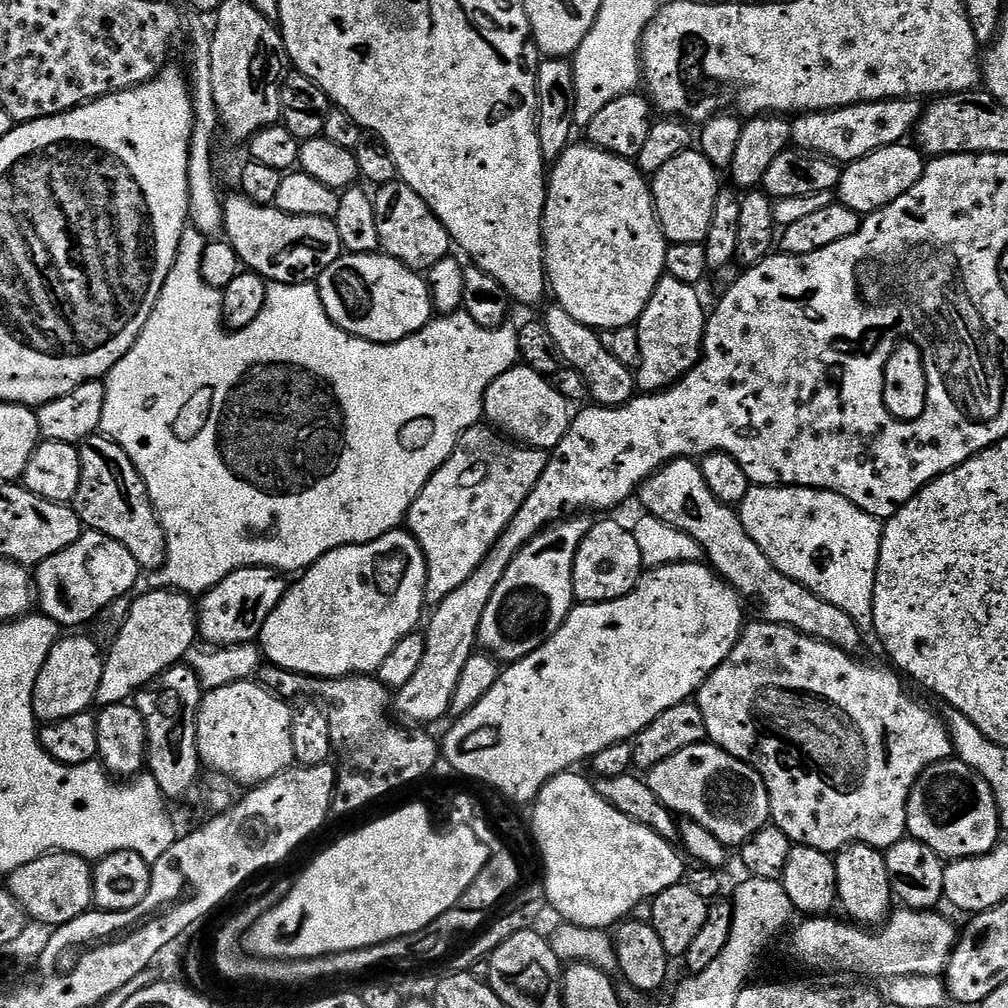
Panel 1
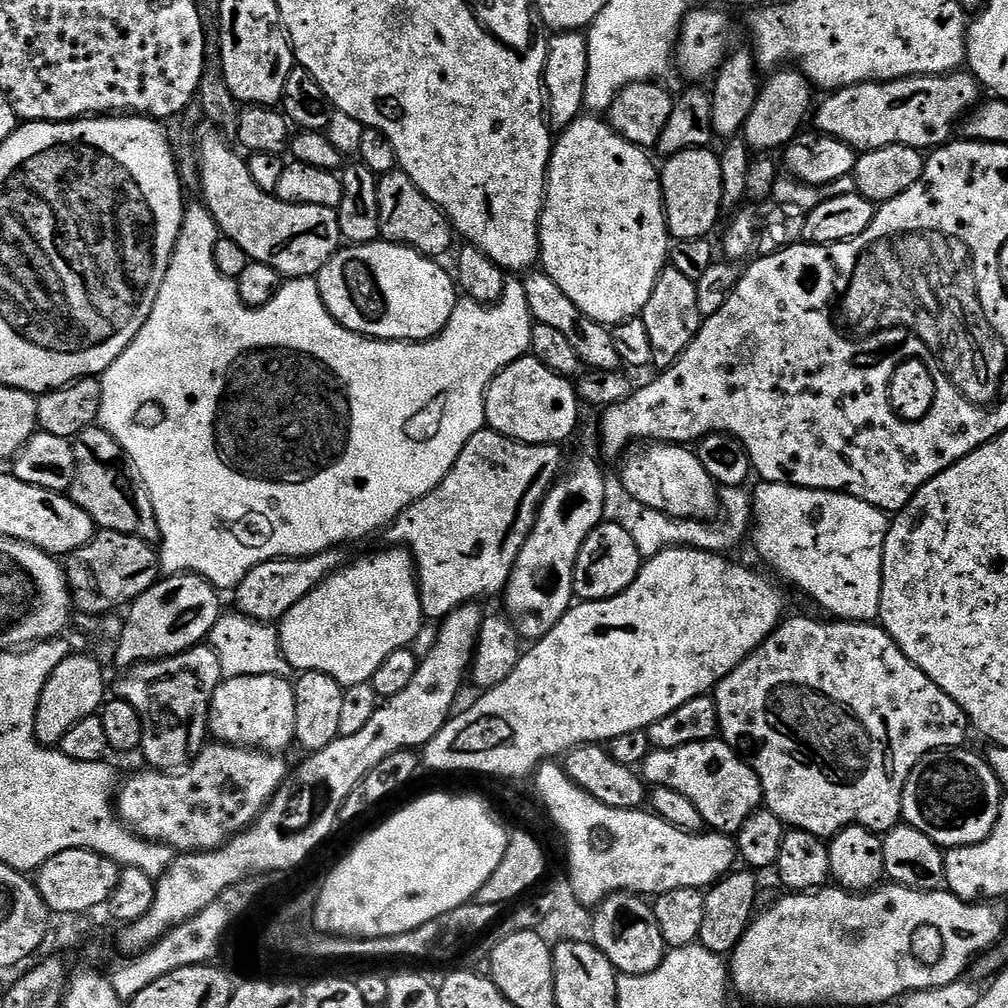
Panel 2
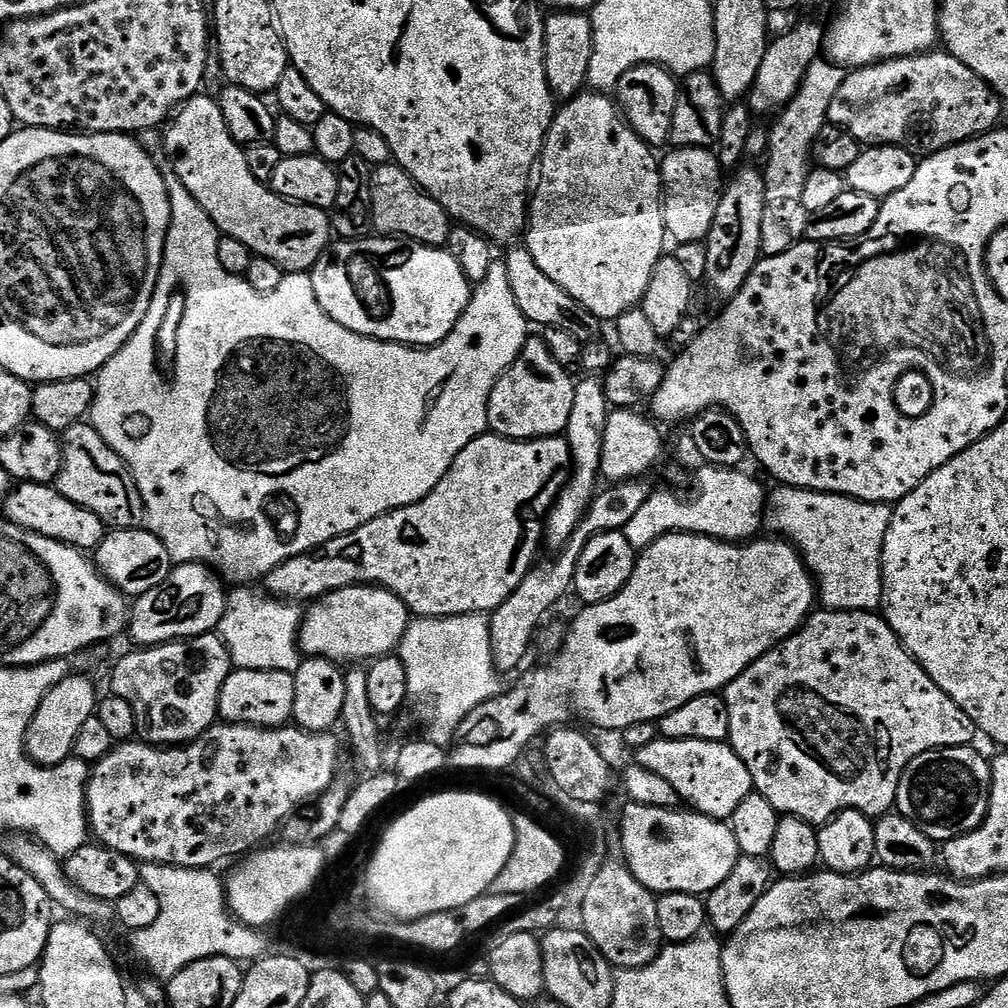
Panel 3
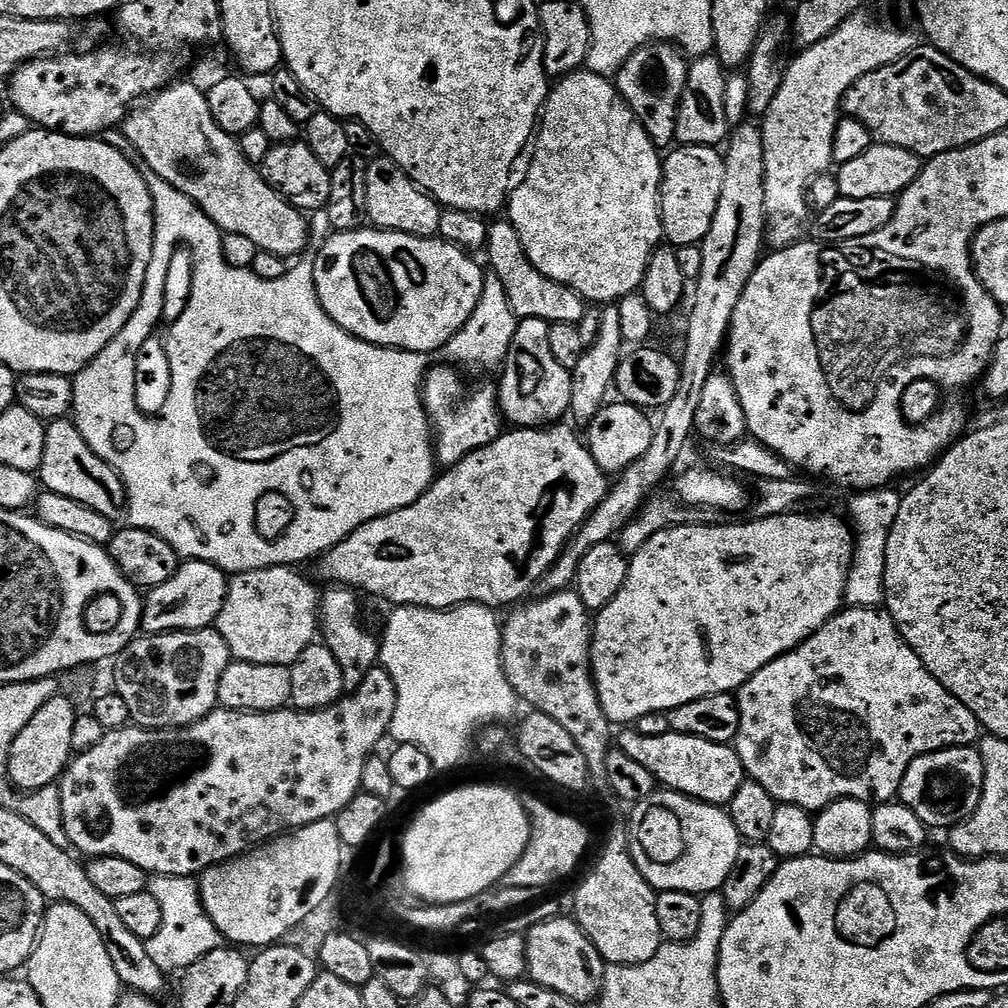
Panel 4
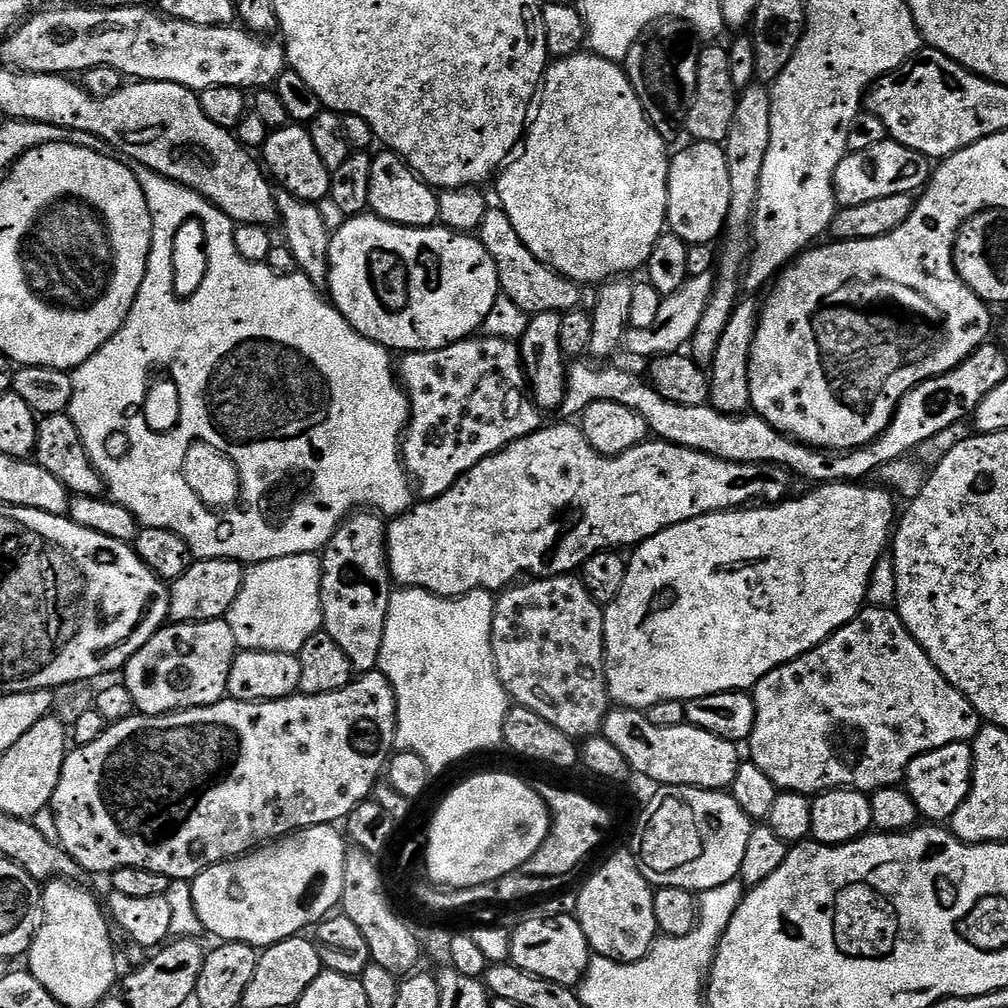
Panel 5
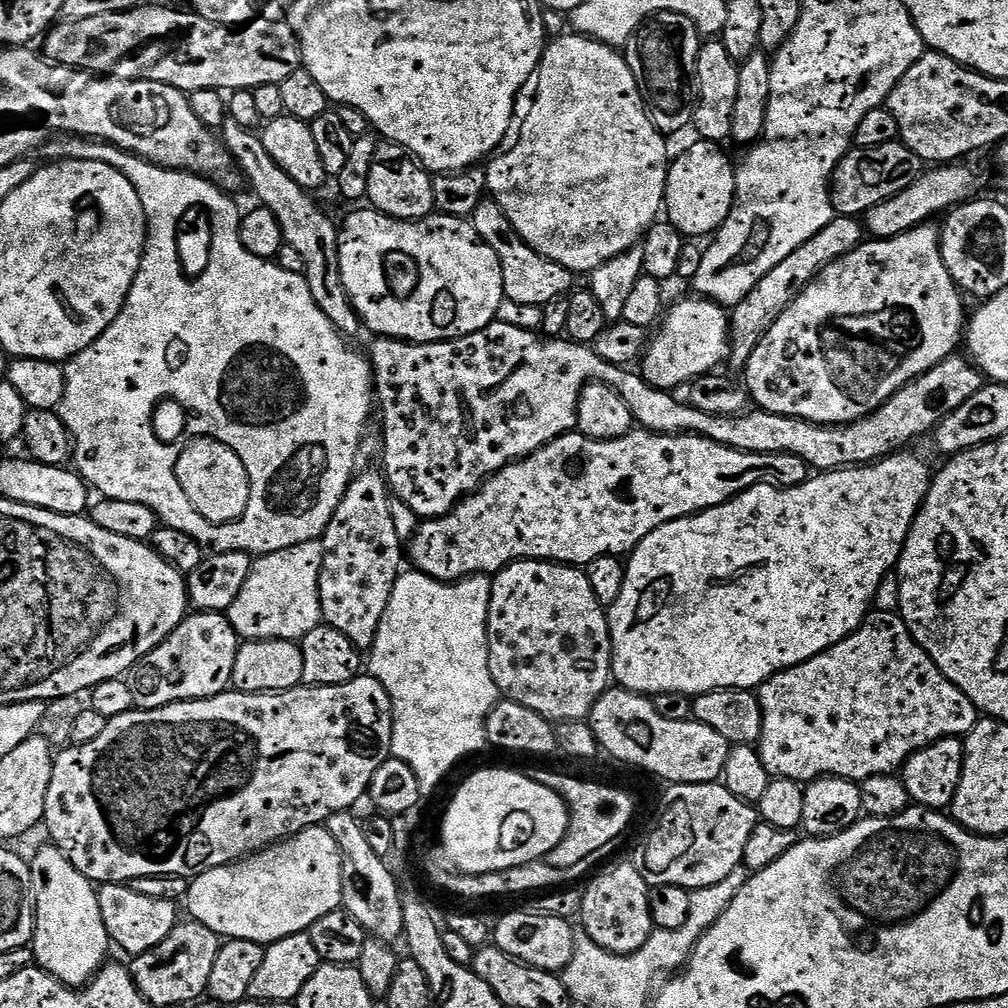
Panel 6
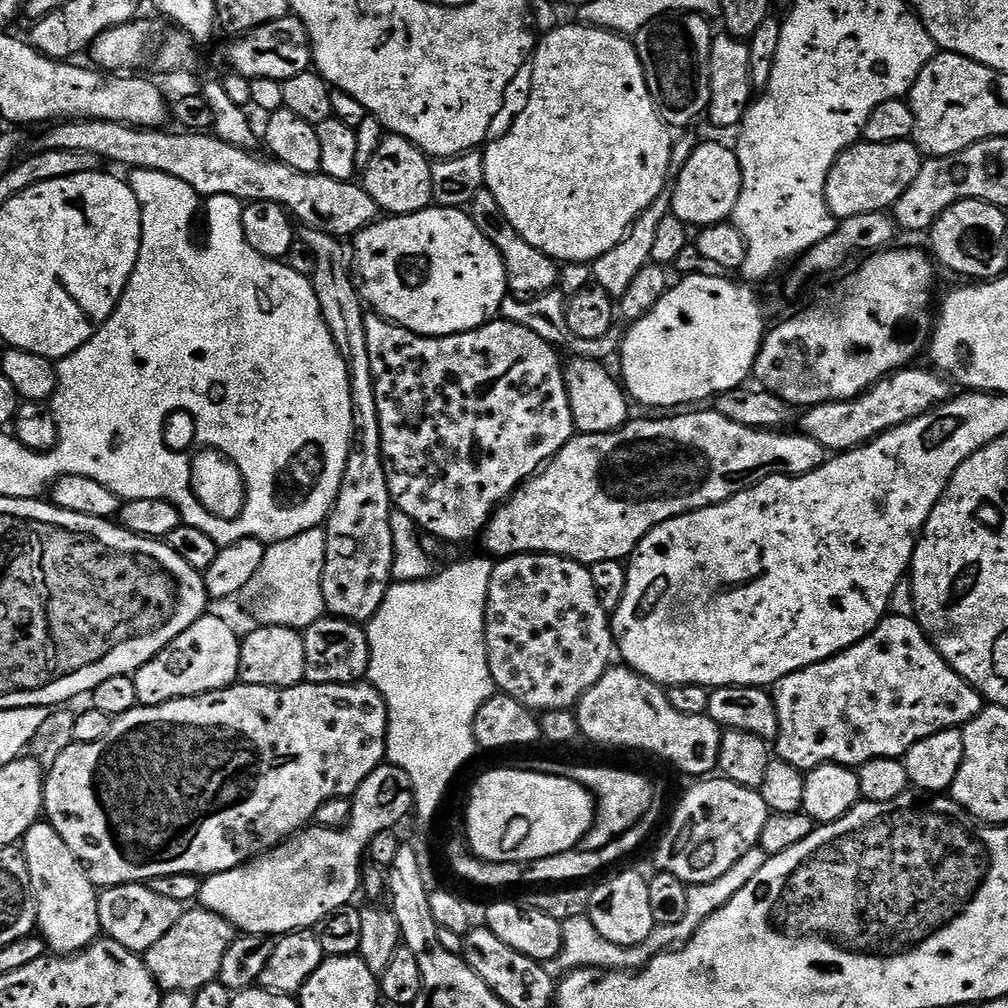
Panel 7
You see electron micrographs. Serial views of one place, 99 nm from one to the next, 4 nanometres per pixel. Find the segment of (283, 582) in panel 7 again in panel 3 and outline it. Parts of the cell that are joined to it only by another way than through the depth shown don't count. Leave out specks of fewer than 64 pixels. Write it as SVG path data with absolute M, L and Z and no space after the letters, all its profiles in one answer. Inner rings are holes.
M236 586L227 593L224 602L224 616L220 619L218 635L226 646L233 665L246 670L270 670L271 672L291 672L298 670L302 659L300 651L300 622L302 612L295 603L277 600L256 586Z

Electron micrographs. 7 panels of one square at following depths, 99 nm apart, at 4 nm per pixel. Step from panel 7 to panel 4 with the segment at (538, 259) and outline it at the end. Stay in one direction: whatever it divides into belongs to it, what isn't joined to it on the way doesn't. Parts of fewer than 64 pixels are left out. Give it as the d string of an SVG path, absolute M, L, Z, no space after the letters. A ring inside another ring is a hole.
M501 218L497 224L493 223L488 229L488 243L486 253L488 260L492 263L491 271L506 286L506 298L510 298L510 306L516 311L520 318L538 318L544 320L547 324L557 324L563 320L573 322L583 321L584 307L586 301L584 297L579 296L574 290L546 278L530 262L526 250L522 246L522 238L518 230L514 230L511 220Z

